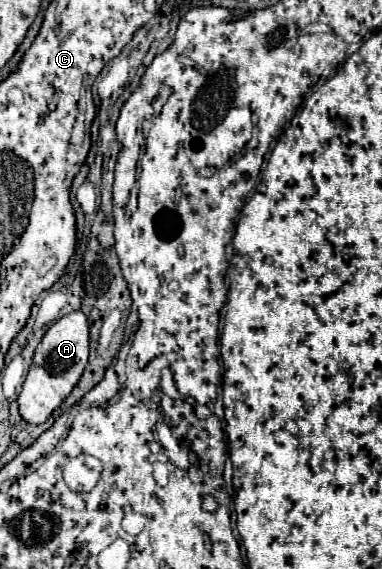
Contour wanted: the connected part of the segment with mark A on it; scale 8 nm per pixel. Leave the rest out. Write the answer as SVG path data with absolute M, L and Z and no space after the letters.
M72 312L56 320L42 342L34 352L32 366L28 370L26 382L18 396L20 414L28 424L42 424L50 418L50 414L66 400L72 388L78 384L86 362L88 362L88 320L82 312Z

